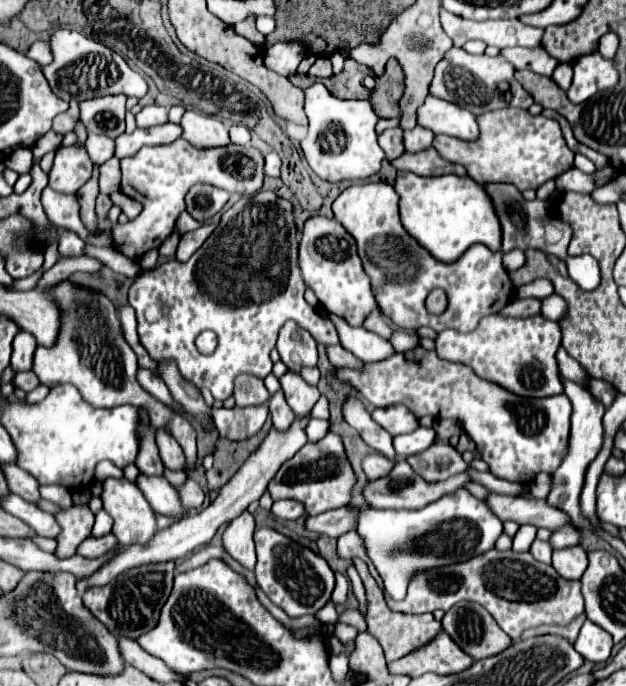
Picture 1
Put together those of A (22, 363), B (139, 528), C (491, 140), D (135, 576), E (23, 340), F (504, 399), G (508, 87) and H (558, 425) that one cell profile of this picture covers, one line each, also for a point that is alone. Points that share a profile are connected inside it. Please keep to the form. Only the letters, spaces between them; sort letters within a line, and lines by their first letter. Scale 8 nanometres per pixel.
A E
B
C
D
F H
G

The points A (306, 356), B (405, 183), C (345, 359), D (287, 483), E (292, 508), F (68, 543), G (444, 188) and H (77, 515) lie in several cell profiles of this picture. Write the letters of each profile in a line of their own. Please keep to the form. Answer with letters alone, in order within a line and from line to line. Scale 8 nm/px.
A
B G
C
D
E
F H

